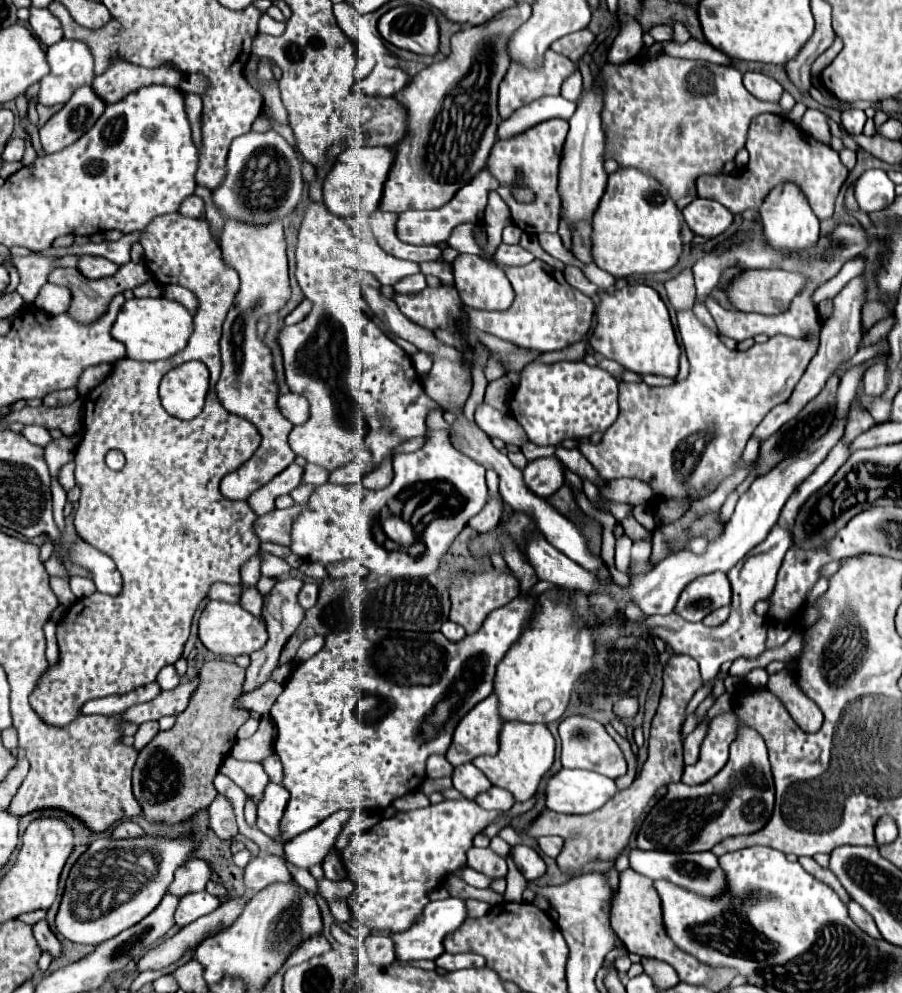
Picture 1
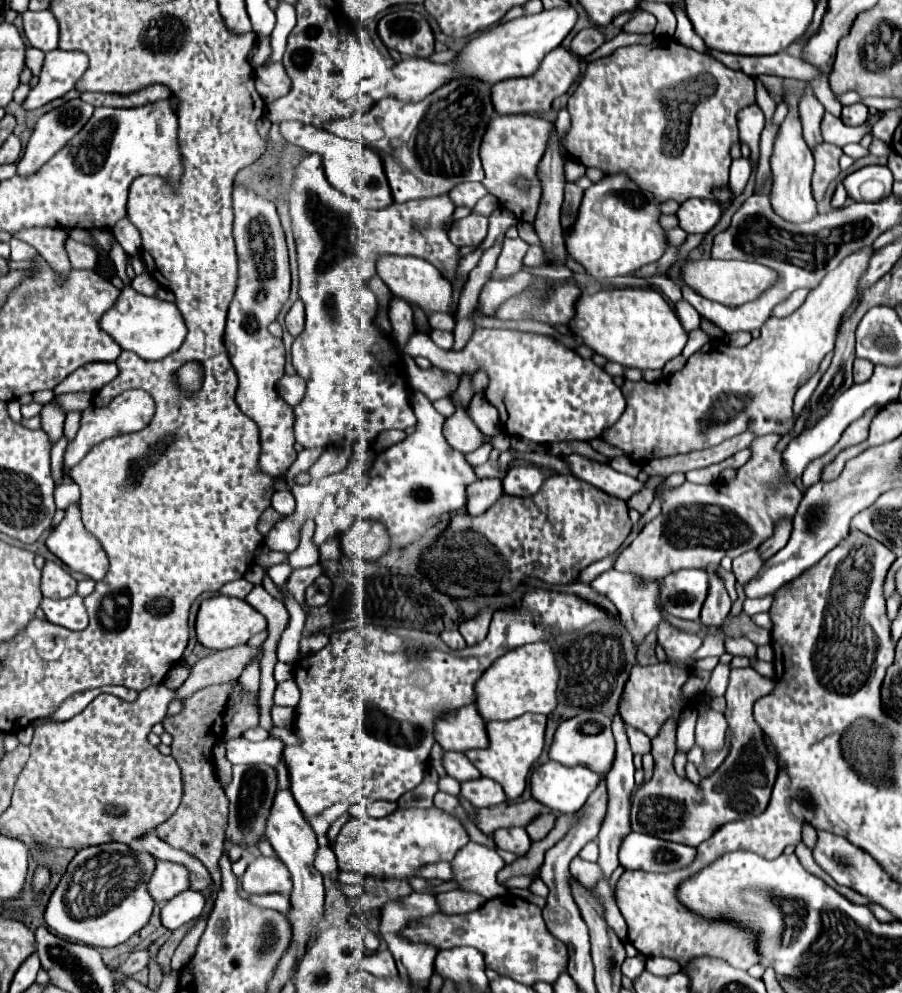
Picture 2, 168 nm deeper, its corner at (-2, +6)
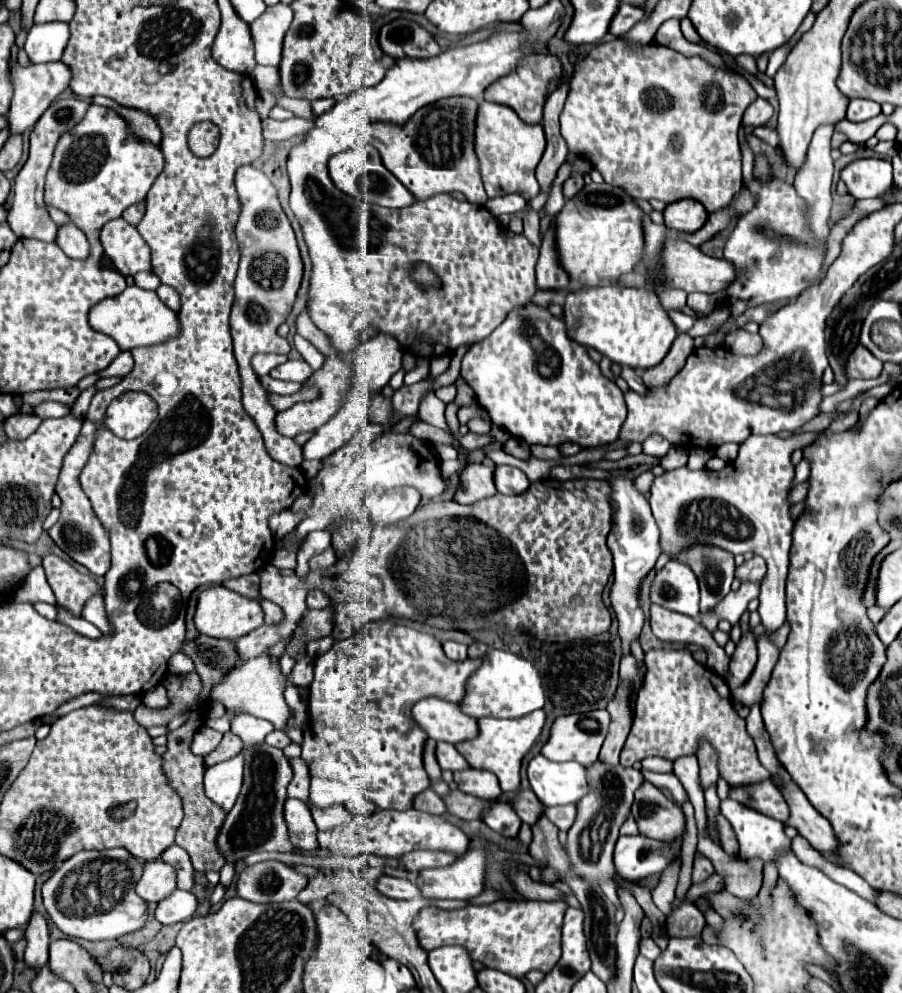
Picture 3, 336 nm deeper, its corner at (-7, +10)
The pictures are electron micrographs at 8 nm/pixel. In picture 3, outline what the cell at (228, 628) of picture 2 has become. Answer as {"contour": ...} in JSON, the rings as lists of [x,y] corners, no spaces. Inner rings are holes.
{"contour":[[[216,584],[216,586],[210,586],[200,592],[198,604],[196,604],[196,614],[194,614],[194,624],[200,634],[212,636],[212,638],[238,640],[240,636],[244,636],[264,624],[264,612],[262,612],[258,600],[244,598],[244,596],[224,588],[222,584]]]}

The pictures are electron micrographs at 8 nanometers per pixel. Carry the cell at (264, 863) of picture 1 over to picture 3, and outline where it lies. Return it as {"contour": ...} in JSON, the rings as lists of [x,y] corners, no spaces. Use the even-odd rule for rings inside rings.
{"contour":[[[278,860],[258,862],[244,868],[236,880],[236,892],[240,898],[260,904],[294,900],[304,890],[308,878],[294,872],[290,866]]]}

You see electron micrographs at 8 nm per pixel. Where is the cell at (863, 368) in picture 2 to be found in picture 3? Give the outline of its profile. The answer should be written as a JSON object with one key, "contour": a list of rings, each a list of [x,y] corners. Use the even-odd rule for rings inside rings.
{"contour":[[[858,344],[858,348],[854,348],[854,352],[846,362],[846,376],[868,380],[868,378],[878,378],[880,372],[882,372],[882,362],[868,348]]]}

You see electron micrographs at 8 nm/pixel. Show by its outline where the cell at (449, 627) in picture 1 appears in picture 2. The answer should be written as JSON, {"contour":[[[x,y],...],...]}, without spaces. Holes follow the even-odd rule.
{"contour":[[[445,630],[445,632],[441,632],[441,638],[443,638],[443,642],[449,644],[449,648],[455,648],[455,650],[461,650],[467,646],[465,638],[461,636],[459,630]]]}

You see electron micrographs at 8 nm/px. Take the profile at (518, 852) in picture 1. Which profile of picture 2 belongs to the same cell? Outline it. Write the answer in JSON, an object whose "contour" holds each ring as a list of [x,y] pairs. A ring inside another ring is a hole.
{"contour":[[[509,828],[509,830],[499,830],[493,834],[495,844],[503,850],[513,852],[517,858],[523,858],[531,850],[531,840],[529,834],[523,828]]]}

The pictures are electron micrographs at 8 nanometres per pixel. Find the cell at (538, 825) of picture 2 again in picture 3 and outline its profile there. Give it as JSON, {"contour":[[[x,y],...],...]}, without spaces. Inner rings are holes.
{"contour":[[[520,788],[516,792],[516,796],[510,800],[510,804],[512,804],[514,812],[520,816],[520,820],[526,824],[534,824],[542,812],[542,804],[534,796],[534,792],[526,790],[526,788]]]}

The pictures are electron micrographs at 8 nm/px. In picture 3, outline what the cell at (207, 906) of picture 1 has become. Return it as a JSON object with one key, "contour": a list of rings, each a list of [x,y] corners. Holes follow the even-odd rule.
{"contour":[[[176,890],[172,896],[158,902],[158,908],[156,908],[154,916],[156,916],[156,920],[160,924],[186,922],[186,920],[190,920],[194,916],[196,906],[198,906],[198,902],[196,902],[196,896],[192,892]]]}

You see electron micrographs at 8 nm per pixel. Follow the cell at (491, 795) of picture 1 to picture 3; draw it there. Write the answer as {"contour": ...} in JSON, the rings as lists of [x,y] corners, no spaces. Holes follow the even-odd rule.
{"contour":[[[466,768],[462,772],[454,772],[454,782],[458,790],[470,796],[478,796],[482,800],[496,800],[502,794],[496,776],[488,770]]]}

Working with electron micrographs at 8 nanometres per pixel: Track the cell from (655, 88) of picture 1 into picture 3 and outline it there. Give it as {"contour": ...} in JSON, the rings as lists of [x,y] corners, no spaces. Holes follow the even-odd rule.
{"contour":[[[616,38],[594,46],[590,54],[574,66],[560,126],[568,150],[592,162],[608,184],[622,188],[628,196],[642,200],[656,198],[666,204],[692,198],[708,212],[716,212],[728,206],[734,194],[742,190],[738,130],[748,104],[756,98],[758,94],[746,78],[718,70],[698,56],[686,58],[656,42],[630,46]]]}

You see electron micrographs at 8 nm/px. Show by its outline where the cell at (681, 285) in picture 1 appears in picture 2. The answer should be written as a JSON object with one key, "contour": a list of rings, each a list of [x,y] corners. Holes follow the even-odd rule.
{"contour":[[[679,300],[675,302],[675,312],[683,324],[683,328],[689,332],[689,330],[695,330],[699,328],[699,322],[701,322],[701,316],[693,310],[693,306],[687,302],[687,300]]]}

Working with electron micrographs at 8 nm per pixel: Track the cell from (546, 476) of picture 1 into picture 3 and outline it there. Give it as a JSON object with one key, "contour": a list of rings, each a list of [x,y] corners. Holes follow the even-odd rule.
{"contour":[[[496,466],[494,484],[500,494],[522,494],[530,486],[526,474],[514,466]]]}

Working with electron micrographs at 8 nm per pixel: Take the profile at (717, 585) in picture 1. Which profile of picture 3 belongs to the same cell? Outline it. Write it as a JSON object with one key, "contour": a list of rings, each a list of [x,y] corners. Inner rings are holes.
{"contour":[[[668,562],[662,570],[656,572],[650,584],[650,600],[668,610],[696,618],[698,610],[698,580],[694,572],[680,562]]]}

